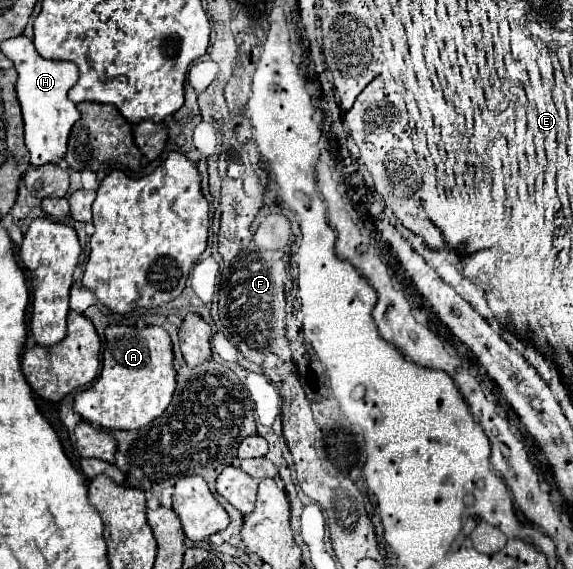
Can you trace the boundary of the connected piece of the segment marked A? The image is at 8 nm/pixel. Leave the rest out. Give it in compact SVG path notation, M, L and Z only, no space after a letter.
M121 327L105 329L105 351L101 377L73 399L73 411L95 427L139 429L159 417L171 403L175 391L175 367L171 339L161 327Z

